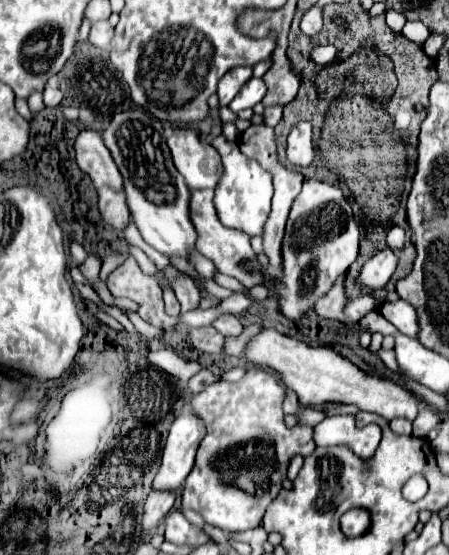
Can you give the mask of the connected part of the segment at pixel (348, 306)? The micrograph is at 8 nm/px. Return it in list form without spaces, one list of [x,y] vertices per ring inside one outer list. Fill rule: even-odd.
[[[339,276],[335,286],[331,288],[331,292],[325,294],[315,304],[315,312],[323,318],[331,318],[331,320],[347,322],[347,324],[357,324],[357,320],[361,320],[363,314],[367,314],[371,308],[375,308],[373,298],[371,296],[357,296],[355,300],[347,300],[345,292],[343,292],[343,278],[345,276]]]

